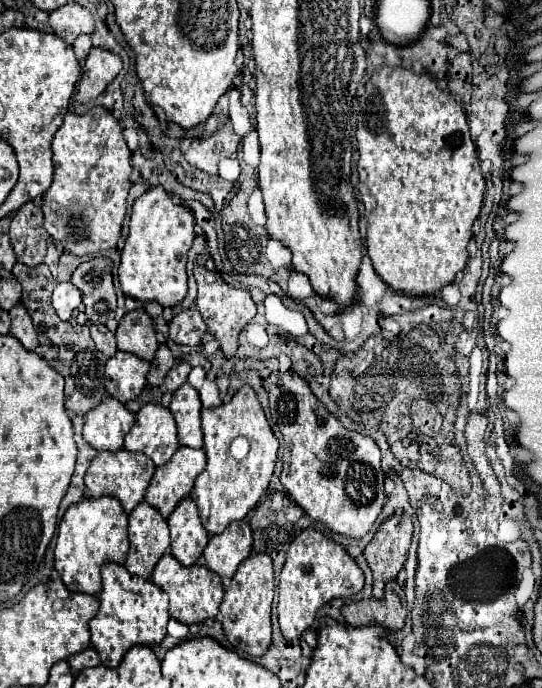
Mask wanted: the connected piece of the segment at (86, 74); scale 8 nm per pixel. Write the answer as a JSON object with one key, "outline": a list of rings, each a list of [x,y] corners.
{"outline":[[[91,49],[85,65],[83,65],[83,75],[77,87],[75,99],[79,103],[87,103],[95,97],[99,97],[105,87],[117,77],[121,71],[121,59],[105,49]]]}

